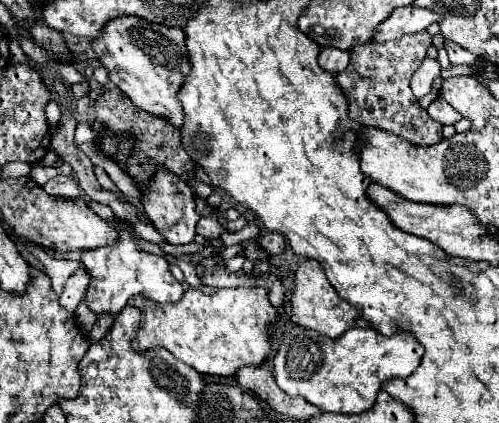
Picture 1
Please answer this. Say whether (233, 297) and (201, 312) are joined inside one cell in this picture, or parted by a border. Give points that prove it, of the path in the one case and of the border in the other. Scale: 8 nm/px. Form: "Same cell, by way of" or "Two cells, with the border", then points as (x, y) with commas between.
Same cell, by way of (204, 316)

